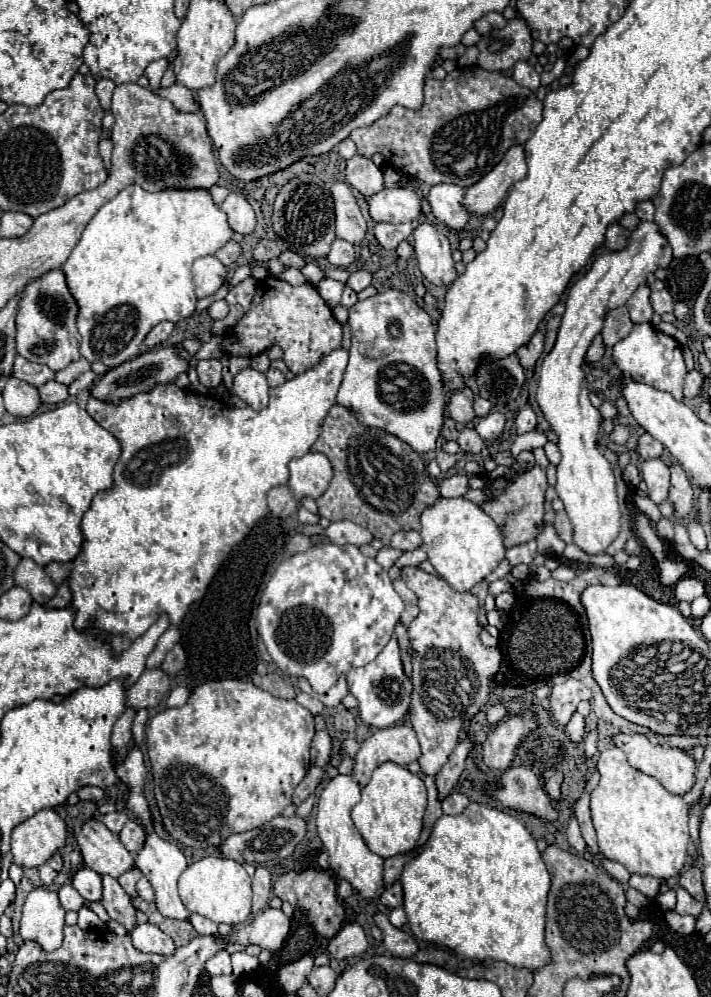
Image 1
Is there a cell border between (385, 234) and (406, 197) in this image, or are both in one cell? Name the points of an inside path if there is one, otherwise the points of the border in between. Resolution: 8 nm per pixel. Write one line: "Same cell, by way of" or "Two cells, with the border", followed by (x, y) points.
Two cells, with the border (376, 223), (391, 222), (392, 224), (401, 224), (404, 222), (413, 222)

